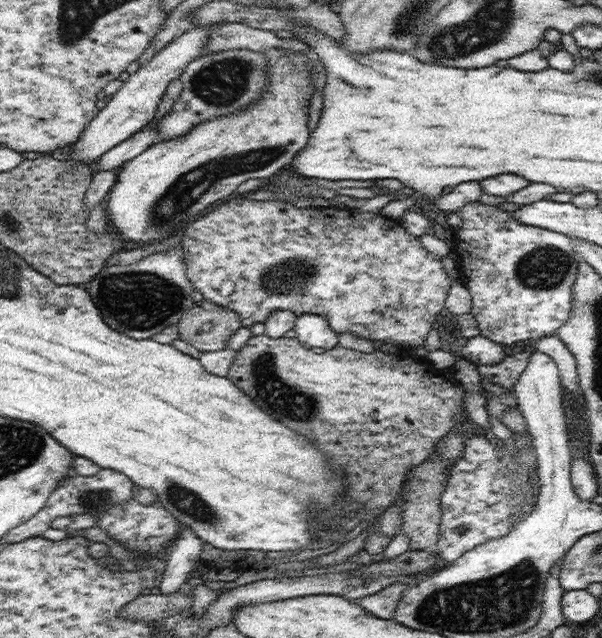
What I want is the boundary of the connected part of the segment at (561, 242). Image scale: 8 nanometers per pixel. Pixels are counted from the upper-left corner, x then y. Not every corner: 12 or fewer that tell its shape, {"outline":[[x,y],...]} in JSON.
{"outline":[[479,201],[452,248],[479,334],[516,344],[573,311],[577,243]]}

